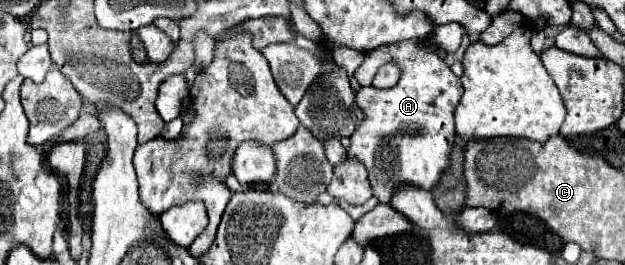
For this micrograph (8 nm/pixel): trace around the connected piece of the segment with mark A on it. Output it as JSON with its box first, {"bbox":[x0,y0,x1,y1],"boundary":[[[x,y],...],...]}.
{"bbox":[347,23,465,203],"boundary":[[[447,23],[439,25],[429,41],[425,45],[413,45],[413,41],[403,41],[403,45],[393,45],[393,49],[383,49],[383,53],[399,53],[399,65],[403,65],[401,79],[391,89],[375,89],[375,87],[359,87],[355,91],[355,103],[365,113],[365,119],[361,125],[353,131],[349,137],[347,153],[349,157],[361,161],[367,167],[369,183],[373,189],[373,197],[379,199],[379,203],[391,203],[391,197],[397,189],[409,185],[423,191],[433,191],[439,185],[441,175],[449,169],[449,157],[455,143],[455,123],[453,123],[453,111],[459,103],[463,89],[459,77],[453,75],[453,71],[445,65],[443,59],[437,57],[437,49],[455,51],[453,41],[461,41],[465,35],[465,27],[459,23]]]}

